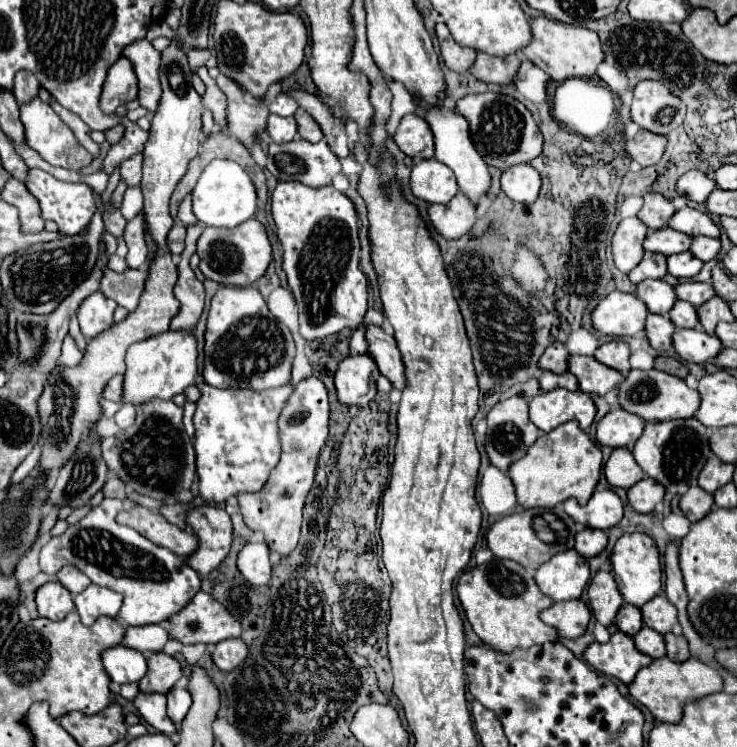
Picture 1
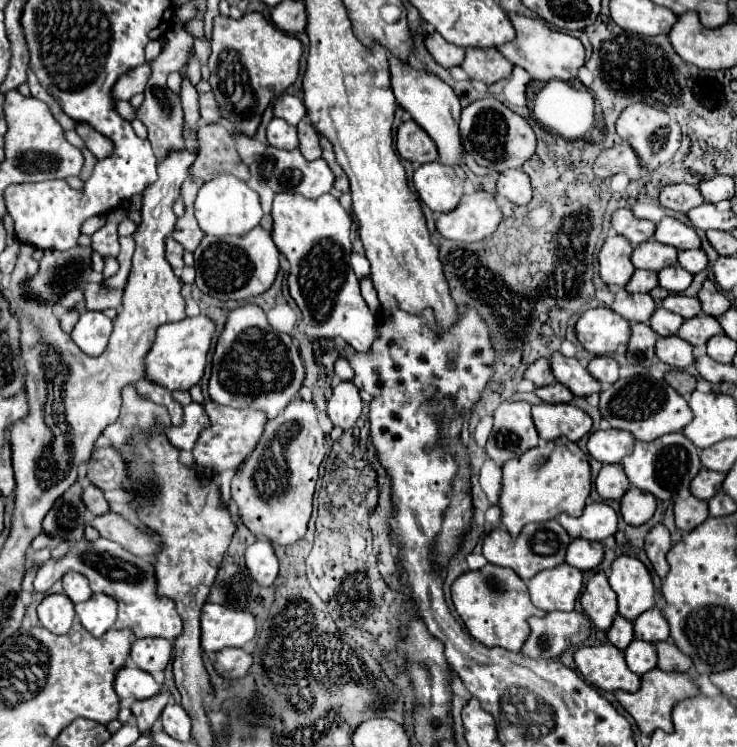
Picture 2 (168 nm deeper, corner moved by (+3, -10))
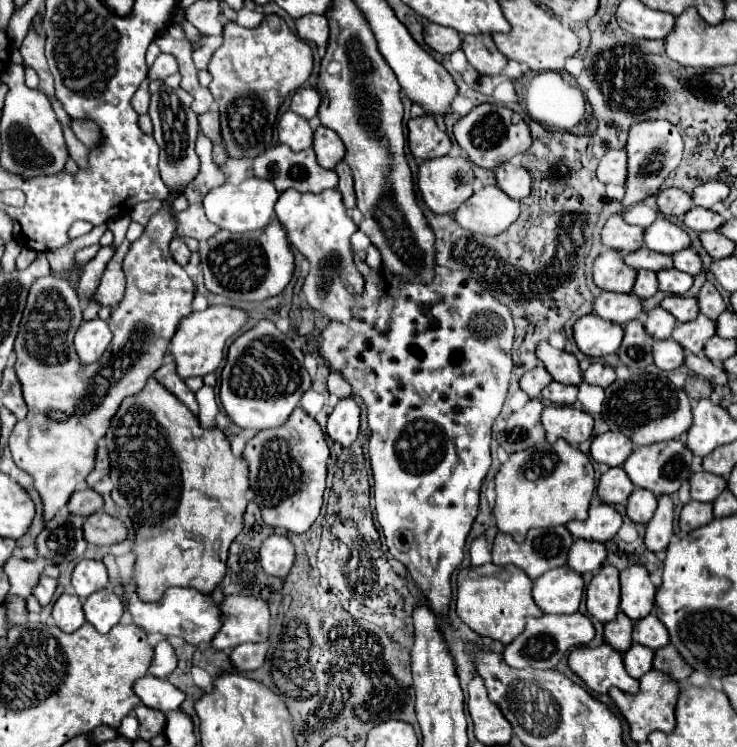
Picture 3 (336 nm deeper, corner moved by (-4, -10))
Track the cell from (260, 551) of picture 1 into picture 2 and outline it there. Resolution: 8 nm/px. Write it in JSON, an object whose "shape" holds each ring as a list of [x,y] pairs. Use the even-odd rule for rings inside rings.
{"shape":[[[257,539],[245,551],[245,563],[257,585],[269,587],[277,577],[277,557],[273,553],[273,545],[265,539]]]}

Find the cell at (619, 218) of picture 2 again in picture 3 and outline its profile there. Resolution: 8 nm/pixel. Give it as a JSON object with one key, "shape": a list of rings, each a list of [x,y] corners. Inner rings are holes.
{"shape":[[[614,215],[606,221],[604,229],[602,229],[602,245],[620,253],[630,253],[626,249],[640,249],[644,247],[644,229],[636,227],[636,225],[628,225],[622,215]]]}

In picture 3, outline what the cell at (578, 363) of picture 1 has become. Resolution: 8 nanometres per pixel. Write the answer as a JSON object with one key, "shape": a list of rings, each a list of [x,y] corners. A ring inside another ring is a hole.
{"shape":[[[540,341],[536,347],[536,357],[540,359],[540,363],[544,363],[546,371],[552,375],[554,381],[566,383],[566,385],[582,383],[582,371],[574,355],[566,351],[558,351],[550,347],[546,341]]]}

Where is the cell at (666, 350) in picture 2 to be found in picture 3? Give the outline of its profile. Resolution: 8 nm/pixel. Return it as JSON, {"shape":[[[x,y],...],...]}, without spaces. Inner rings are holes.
{"shape":[[[672,339],[654,341],[652,357],[654,357],[654,365],[664,371],[672,371],[684,365],[684,349],[680,349],[680,345]]]}

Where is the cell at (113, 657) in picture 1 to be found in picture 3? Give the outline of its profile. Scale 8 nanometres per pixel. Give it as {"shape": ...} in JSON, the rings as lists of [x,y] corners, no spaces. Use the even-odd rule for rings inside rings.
{"shape":[[[146,675],[144,679],[138,679],[134,683],[134,693],[142,699],[144,705],[158,709],[162,713],[180,709],[182,701],[186,699],[186,695],[180,689],[176,689],[166,679],[156,679],[154,675]]]}

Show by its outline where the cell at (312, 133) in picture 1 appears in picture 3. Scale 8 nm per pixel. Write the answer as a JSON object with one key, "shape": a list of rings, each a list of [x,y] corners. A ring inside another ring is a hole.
{"shape":[[[318,125],[314,131],[314,153],[324,169],[334,169],[344,159],[346,147],[332,129]]]}

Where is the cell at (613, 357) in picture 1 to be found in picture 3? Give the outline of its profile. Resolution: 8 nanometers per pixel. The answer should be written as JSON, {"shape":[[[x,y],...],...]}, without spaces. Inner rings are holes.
{"shape":[[[594,361],[586,371],[584,371],[584,383],[590,385],[598,385],[598,387],[608,387],[612,381],[616,381],[616,373],[610,365],[602,365],[598,361]]]}

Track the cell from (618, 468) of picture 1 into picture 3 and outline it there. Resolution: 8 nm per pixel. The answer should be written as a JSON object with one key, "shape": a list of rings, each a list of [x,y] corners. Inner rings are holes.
{"shape":[[[614,467],[602,473],[596,491],[604,503],[616,505],[616,503],[626,503],[626,499],[634,491],[634,485],[622,467]]]}

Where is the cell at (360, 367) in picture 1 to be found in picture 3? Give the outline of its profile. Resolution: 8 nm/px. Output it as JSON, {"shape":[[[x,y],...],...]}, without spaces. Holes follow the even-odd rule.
{"shape":[[[352,397],[338,401],[338,405],[334,407],[334,411],[328,417],[326,435],[334,443],[340,443],[344,449],[348,449],[358,437],[358,429],[360,429],[360,407],[358,407],[358,403]]]}

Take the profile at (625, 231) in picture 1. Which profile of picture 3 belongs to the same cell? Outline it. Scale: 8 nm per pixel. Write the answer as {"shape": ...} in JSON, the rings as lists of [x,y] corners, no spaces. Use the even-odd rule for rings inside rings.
{"shape":[[[604,251],[596,257],[592,267],[592,279],[598,289],[612,293],[632,293],[636,269],[628,267],[618,251]]]}

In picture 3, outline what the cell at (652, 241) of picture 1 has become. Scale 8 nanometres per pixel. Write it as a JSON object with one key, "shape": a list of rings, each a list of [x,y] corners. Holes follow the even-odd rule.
{"shape":[[[646,247],[624,255],[624,263],[628,263],[634,269],[650,269],[650,271],[660,271],[660,269],[672,269],[672,257],[664,253],[650,251]]]}

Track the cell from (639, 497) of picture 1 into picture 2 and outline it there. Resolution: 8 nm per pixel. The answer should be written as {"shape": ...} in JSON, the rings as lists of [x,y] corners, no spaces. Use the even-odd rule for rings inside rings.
{"shape":[[[631,487],[627,491],[627,495],[621,499],[621,515],[625,519],[625,523],[629,525],[643,525],[647,523],[653,513],[655,513],[655,507],[657,507],[657,501],[653,495],[637,489],[637,487]]]}

